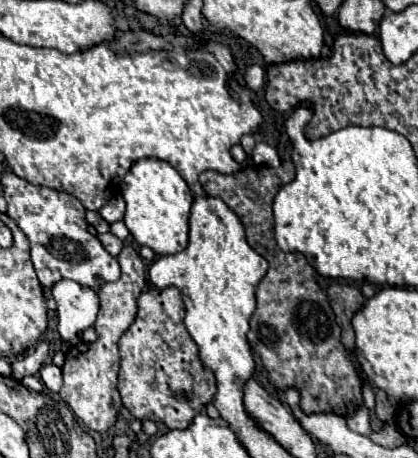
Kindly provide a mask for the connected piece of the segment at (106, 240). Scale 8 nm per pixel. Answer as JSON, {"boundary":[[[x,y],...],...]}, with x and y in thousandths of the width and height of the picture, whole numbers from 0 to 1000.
{"boundary":[[[213,496],[213,504],[222,509],[222,513],[232,513],[237,517],[237,526],[246,531],[246,539],[266,552],[266,557],[285,557],[285,548],[289,548],[289,539],[294,539],[294,526],[289,522],[280,522],[270,509],[251,509],[251,513],[237,513],[222,496]]]}

